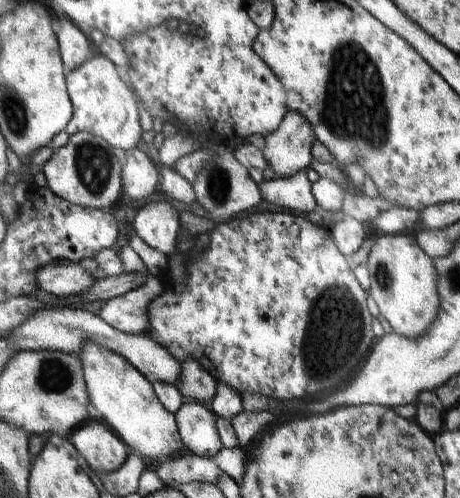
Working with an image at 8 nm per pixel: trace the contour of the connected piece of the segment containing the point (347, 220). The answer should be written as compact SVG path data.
M345 215L343 220L329 227L338 250L348 259L356 252L366 239L365 224Z

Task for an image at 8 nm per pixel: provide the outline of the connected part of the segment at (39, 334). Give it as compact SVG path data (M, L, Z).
M54 308L42 309L30 315L20 326L11 330L6 337L18 351L62 351L73 355L79 355L83 350L84 343L93 342L109 351L125 358L136 370L139 370L146 380L151 383L160 381L177 385L181 377L181 364L157 342L148 335L142 333L129 335L106 324L98 315L83 309Z

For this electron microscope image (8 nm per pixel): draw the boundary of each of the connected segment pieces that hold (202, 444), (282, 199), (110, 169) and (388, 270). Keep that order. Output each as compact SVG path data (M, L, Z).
M200 402L183 404L175 419L186 452L212 459L223 447L216 426L217 416Z
M308 168L299 173L283 179L264 179L258 185L261 197L274 204L274 206L286 206L294 212L310 213L317 207L313 197L312 183L307 179Z
M90 133L70 135L63 147L53 150L53 155L43 164L47 186L56 196L96 210L112 210L112 204L122 194L121 156L103 138Z
M408 234L378 236L374 241L363 272L369 275L370 296L394 333L406 338L424 336L439 312L438 275L431 256Z

